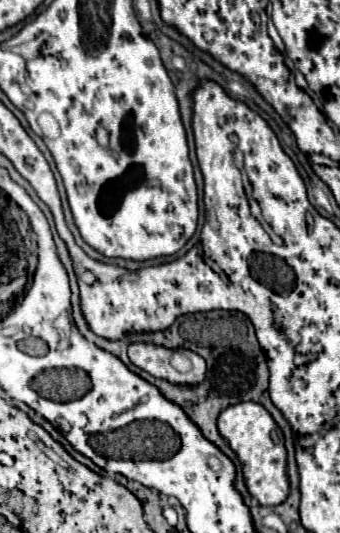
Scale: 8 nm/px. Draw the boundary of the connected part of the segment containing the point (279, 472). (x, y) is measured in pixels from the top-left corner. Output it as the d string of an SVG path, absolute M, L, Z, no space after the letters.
M237 403L223 409L217 417L217 429L221 437L229 443L237 459L241 461L245 487L259 501L261 507L275 507L287 499L289 481L287 481L287 455L283 447L283 435L269 415L269 411L259 403Z

